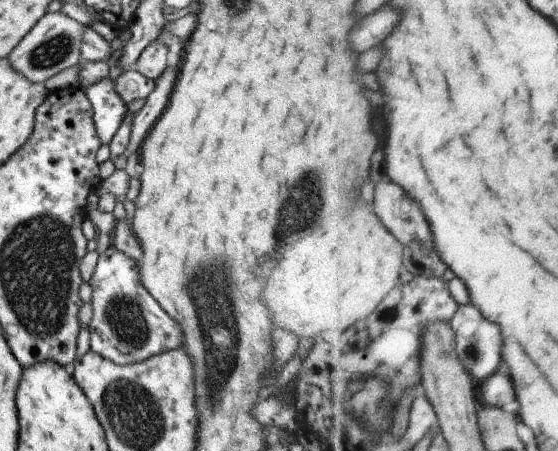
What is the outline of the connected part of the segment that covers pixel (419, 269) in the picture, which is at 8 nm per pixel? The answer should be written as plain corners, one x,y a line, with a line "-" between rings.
385,182
379,184
377,188
377,216
381,216
381,224
385,224
401,244
404,246
404,270
412,273
414,276
429,276
429,278
441,278
447,272
445,262
437,256
435,246
433,246
433,234
431,228
423,216
423,210
419,208
419,204
415,200
411,200
407,196
407,192
393,184
393,182

